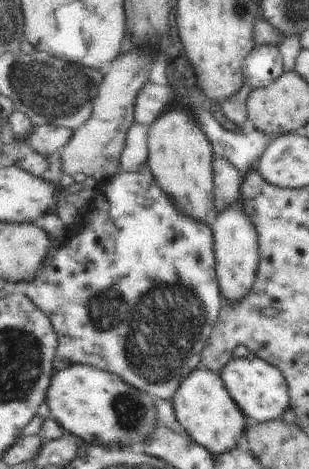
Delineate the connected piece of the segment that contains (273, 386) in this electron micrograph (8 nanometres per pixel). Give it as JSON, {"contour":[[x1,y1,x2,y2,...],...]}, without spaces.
{"contour":[[255,356,231,359,220,376,224,379,225,388,251,423,265,424,265,422,279,420,290,407,287,380,276,365,267,364,265,360]]}

